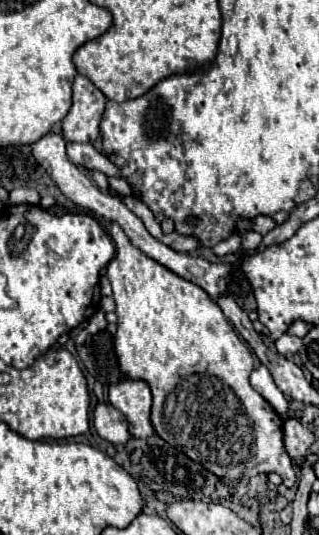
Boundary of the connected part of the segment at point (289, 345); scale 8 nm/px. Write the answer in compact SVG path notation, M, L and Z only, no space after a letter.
M283 333L277 341L275 341L275 347L277 347L277 353L279 355L285 355L285 357L291 357L295 355L301 347L303 347L303 341L299 337L293 337L289 333Z

